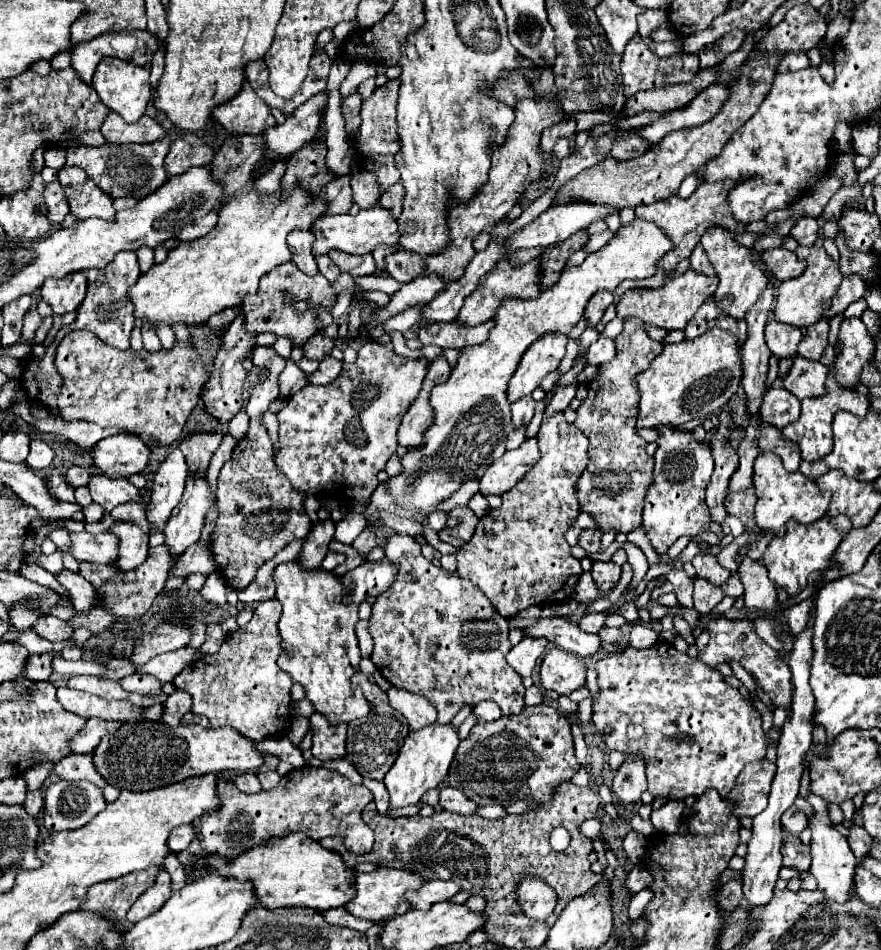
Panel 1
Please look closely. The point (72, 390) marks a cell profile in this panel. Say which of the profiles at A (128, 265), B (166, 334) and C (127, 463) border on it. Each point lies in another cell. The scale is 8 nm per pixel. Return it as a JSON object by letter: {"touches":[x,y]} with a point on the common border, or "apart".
{"A":{"touches":[100,338]},"B":{"touches":[172,346]},"C":{"touches":[140,439]}}

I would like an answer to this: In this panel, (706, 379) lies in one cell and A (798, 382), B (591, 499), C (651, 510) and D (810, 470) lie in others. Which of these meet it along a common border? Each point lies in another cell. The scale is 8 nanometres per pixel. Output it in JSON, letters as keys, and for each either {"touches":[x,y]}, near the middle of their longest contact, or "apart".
{"A":"apart","B":{"touches":[637,388]},"C":{"touches":[666,425]},"D":"apart"}

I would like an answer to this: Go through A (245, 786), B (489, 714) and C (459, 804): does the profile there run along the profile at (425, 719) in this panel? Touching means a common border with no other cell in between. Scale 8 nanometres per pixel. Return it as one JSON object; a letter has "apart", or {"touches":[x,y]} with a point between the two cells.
{"A":"apart","B":"apart","C":"apart"}

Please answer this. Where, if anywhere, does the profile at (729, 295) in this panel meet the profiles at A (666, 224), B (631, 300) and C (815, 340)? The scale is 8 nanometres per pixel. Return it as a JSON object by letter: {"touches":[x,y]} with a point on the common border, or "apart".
{"A":{"touches":[718,227]},"B":{"touches":[716,286]},"C":"apart"}

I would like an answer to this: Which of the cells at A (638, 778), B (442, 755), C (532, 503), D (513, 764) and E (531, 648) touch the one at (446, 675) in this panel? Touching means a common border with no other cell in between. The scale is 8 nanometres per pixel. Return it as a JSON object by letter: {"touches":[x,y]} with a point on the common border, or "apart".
{"A":"apart","B":{"touches":[442,724]},"C":{"touches":[482,593]},"D":{"touches":[514,713]},"E":{"touches":[510,665]}}

